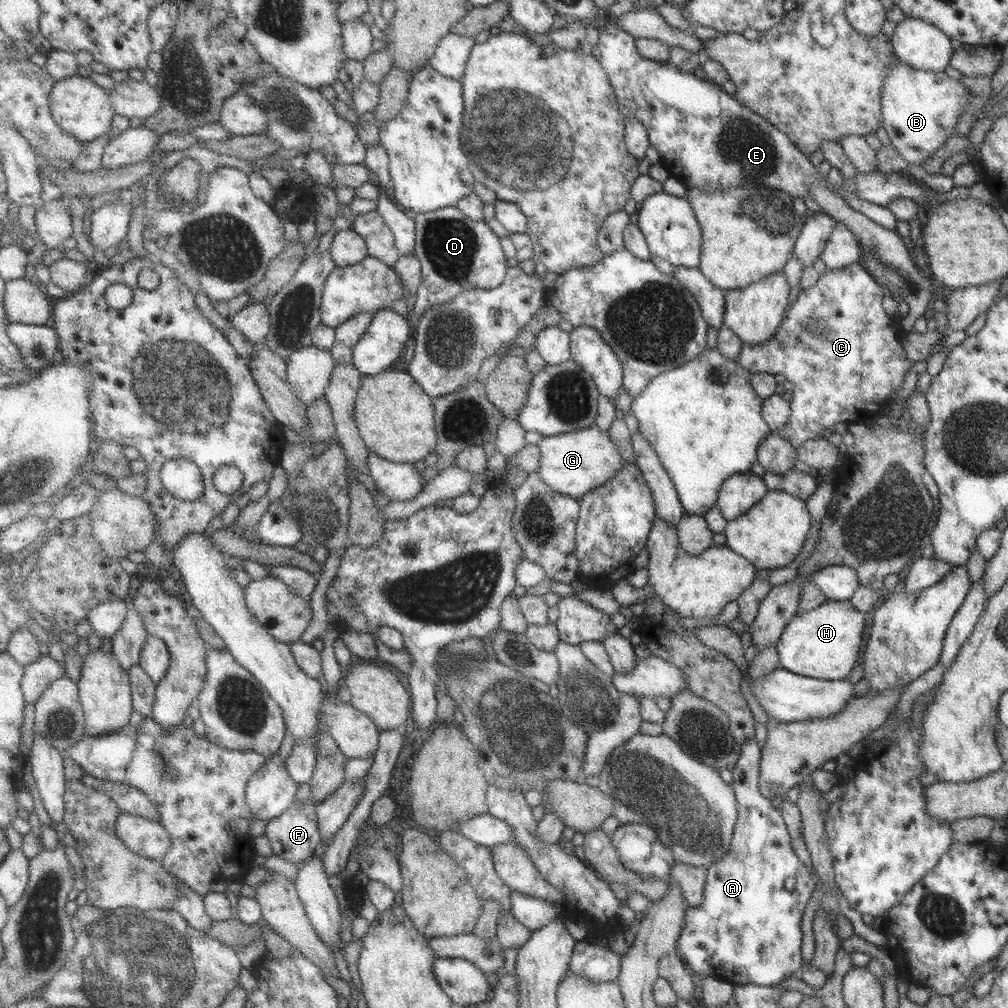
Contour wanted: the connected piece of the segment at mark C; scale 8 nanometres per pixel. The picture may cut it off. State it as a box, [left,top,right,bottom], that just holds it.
[738,263,912,448]

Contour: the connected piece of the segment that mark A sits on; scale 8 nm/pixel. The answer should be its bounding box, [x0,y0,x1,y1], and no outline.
[676,736,831,987]

